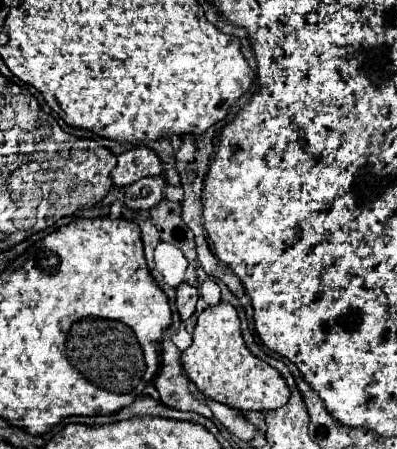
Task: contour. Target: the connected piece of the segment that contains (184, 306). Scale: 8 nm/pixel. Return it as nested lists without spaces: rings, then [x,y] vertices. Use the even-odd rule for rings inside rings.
[[[186,282],[176,286],[176,308],[178,308],[182,320],[188,320],[194,314],[196,302],[198,302],[198,290],[194,286],[190,286]]]

